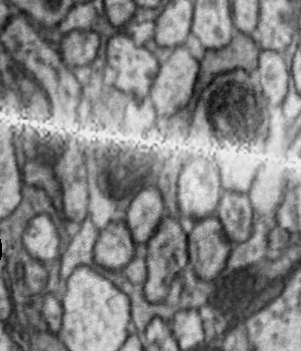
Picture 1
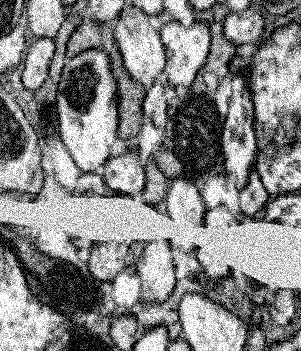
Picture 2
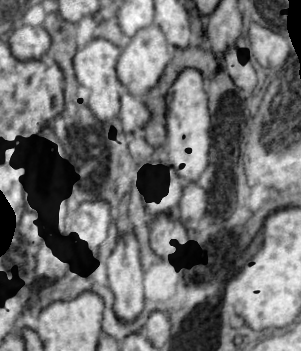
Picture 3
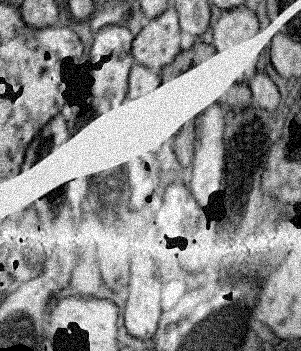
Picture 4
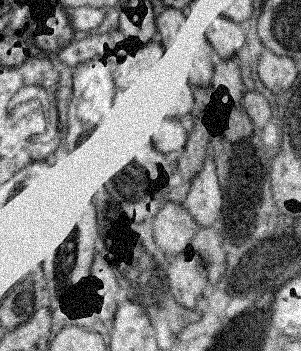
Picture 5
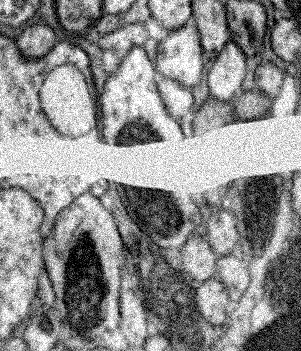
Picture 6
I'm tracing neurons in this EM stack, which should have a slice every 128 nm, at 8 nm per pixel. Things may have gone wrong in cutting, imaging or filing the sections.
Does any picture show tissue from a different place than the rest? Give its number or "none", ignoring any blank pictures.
none

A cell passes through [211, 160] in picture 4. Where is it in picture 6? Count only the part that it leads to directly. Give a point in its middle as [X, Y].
[222, 232]

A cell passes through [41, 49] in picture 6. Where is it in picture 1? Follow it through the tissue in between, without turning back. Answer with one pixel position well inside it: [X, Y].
[79, 49]

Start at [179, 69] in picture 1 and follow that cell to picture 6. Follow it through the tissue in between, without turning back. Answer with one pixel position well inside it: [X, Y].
[180, 56]

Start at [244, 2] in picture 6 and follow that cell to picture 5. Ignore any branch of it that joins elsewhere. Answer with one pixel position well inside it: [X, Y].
[224, 35]

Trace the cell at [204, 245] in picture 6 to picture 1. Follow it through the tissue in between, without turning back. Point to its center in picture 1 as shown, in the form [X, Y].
[198, 185]

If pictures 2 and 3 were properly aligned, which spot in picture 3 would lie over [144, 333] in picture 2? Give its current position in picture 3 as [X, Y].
[136, 318]

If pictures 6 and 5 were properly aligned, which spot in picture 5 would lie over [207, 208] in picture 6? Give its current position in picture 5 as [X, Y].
[189, 189]

